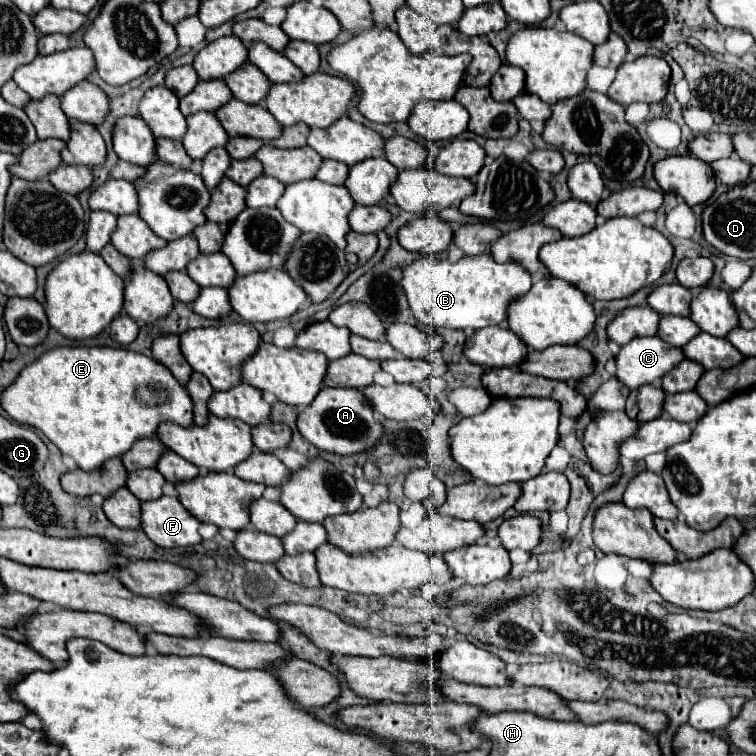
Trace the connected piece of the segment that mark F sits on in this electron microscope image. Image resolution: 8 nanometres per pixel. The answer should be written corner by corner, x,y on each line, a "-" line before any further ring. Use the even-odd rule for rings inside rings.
177,497
141,503
141,529
159,547
189,547
201,541
197,521

